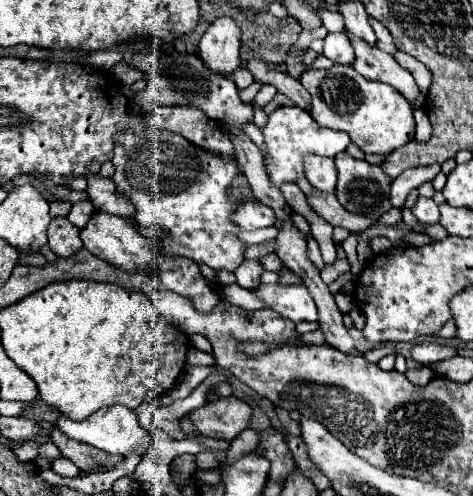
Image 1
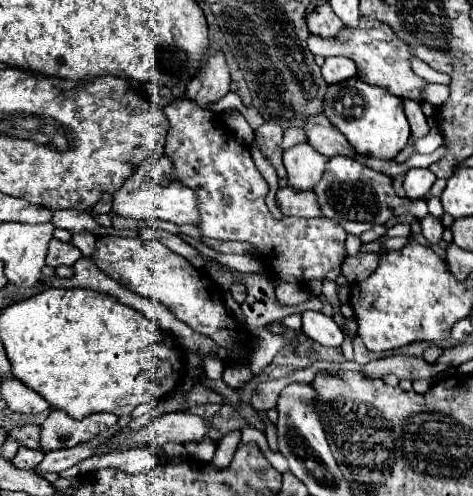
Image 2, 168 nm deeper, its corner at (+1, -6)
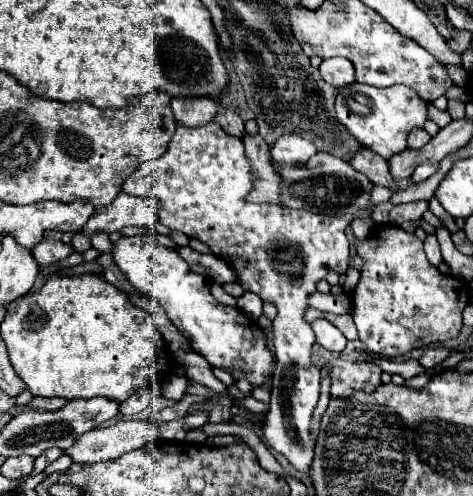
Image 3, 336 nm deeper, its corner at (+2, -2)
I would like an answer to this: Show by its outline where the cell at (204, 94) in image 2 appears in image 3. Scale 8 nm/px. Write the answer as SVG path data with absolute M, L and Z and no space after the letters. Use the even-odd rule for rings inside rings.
M173 97L171 109L179 123L199 127L215 117L217 101L213 97Z

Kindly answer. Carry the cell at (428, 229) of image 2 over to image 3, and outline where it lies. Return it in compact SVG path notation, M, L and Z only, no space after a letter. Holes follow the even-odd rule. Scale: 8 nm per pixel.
M429 233L425 237L425 253L427 253L427 259L437 267L443 259L441 259L441 251L439 251L439 241L435 237L435 233Z

